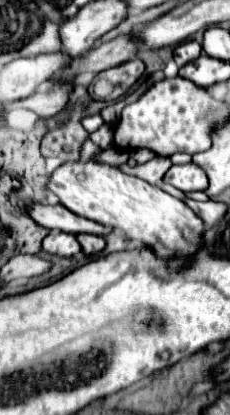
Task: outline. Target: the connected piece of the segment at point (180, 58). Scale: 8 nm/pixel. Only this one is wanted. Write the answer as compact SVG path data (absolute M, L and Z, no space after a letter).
M194 40L182 42L182 44L178 44L178 46L174 48L174 60L176 60L176 64L178 64L180 68L186 66L188 62L196 60L200 54L202 54L202 48L200 48L200 44L194 42Z

